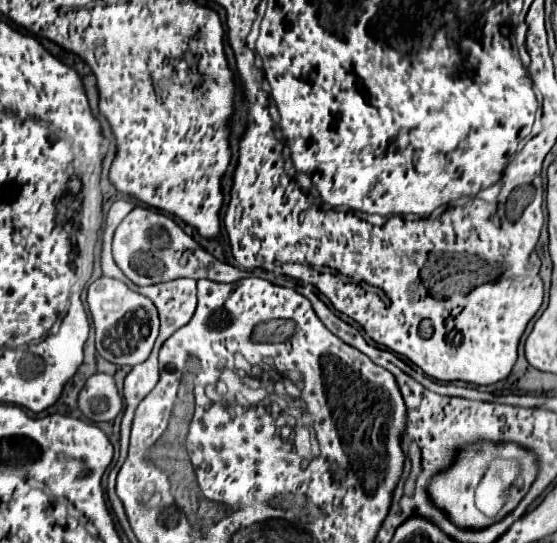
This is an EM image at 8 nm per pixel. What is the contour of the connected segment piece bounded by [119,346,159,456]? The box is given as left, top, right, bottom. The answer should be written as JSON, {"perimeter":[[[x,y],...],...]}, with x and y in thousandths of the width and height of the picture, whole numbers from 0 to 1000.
{"perimeter":[[[278,637],[271,656],[264,659],[264,667],[242,674],[228,696],[224,696],[224,718],[221,718],[221,733],[224,733],[224,762],[221,762],[221,777],[217,777],[217,840],[224,840],[228,821],[232,821],[232,796],[235,796],[235,777],[239,777],[239,762],[250,748],[250,740],[278,715],[278,707],[285,703],[285,674],[282,674],[282,648],[285,641]]]}

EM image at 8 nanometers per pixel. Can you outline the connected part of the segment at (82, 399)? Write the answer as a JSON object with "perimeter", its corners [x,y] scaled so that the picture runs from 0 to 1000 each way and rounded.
{"perimeter":[[[167,689],[142,726],[142,755],[163,777],[196,777],[217,751],[221,737],[196,689]]]}

